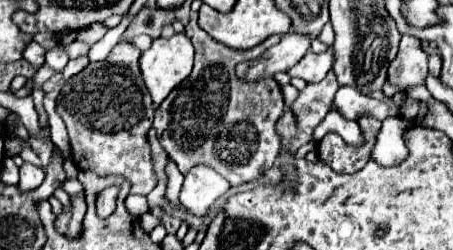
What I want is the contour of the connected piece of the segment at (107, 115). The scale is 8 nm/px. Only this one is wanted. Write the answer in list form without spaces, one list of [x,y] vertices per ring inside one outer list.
[[[119,42],[111,54],[103,62],[91,62],[85,70],[63,84],[61,96],[57,100],[57,112],[67,124],[67,132],[71,138],[71,152],[75,166],[81,170],[93,170],[99,176],[119,174],[131,182],[131,194],[147,196],[157,186],[157,176],[151,162],[151,148],[147,142],[147,132],[153,124],[153,100],[143,84],[139,72],[139,56],[129,42]]]

